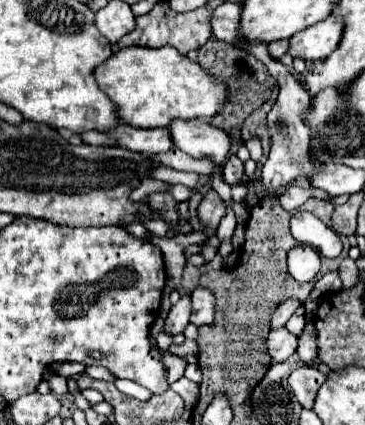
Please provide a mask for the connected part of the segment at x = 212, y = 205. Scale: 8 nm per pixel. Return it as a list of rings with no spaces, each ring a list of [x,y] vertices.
[[[211,189],[205,199],[199,203],[197,207],[197,217],[199,221],[207,227],[207,229],[217,229],[219,227],[219,221],[223,219],[225,215],[225,203],[219,199],[219,195]]]

